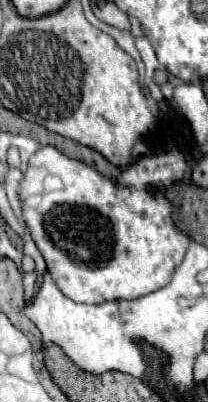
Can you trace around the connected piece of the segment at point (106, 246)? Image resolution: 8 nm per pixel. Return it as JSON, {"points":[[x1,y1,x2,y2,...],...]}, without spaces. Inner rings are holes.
{"points":[[40,147,40,149,30,157,28,169,26,169,26,173,24,173,22,181,20,181,20,191,18,191,18,195,20,195,20,201,22,201,22,215,24,215,26,227,28,227,30,235,32,235,34,243,38,245,42,257,44,257,44,259,48,257,48,271,50,271,54,283,58,285,58,289,60,289,66,297,70,297,70,299,74,299,74,301,78,301,78,303,102,303,102,301,112,301,112,299,138,299,138,297,146,295,146,293,150,293,150,291,154,291,154,289,158,289,158,287,168,285,168,281,170,281,170,277,172,277,172,271,174,271,176,265,184,259,184,253,186,253,186,247,188,247,188,241,190,241,190,239,188,239,188,237,176,227,176,223,172,221,172,217,174,217,174,205,166,199,166,195,164,195,164,193,152,195,152,193,148,191,148,187,154,185,154,187,166,189,168,185,180,181,187,173,189,173,189,163,185,155,182,155,182,153,178,151,178,147,174,147,174,149,168,151,168,153,140,157,136,163,132,163,125,170,122,170,122,175,120,175,118,183,112,183,110,179,106,179,104,175,100,175,96,169,92,169,90,165,86,165,86,163,82,163,82,161,74,161,74,159,62,155,62,153,60,153,58,149,54,149,54,147]]}

